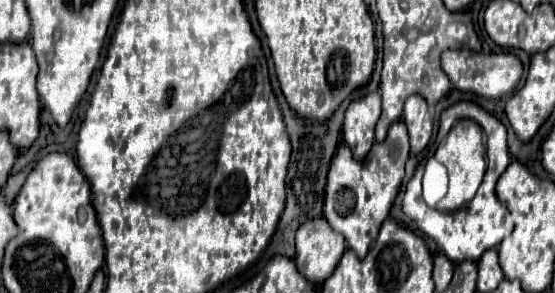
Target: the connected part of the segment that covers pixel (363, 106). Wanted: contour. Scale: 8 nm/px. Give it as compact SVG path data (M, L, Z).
M372 91L354 99L344 117L344 143L350 145L356 159L364 159L374 143L374 127L380 117L380 93Z

